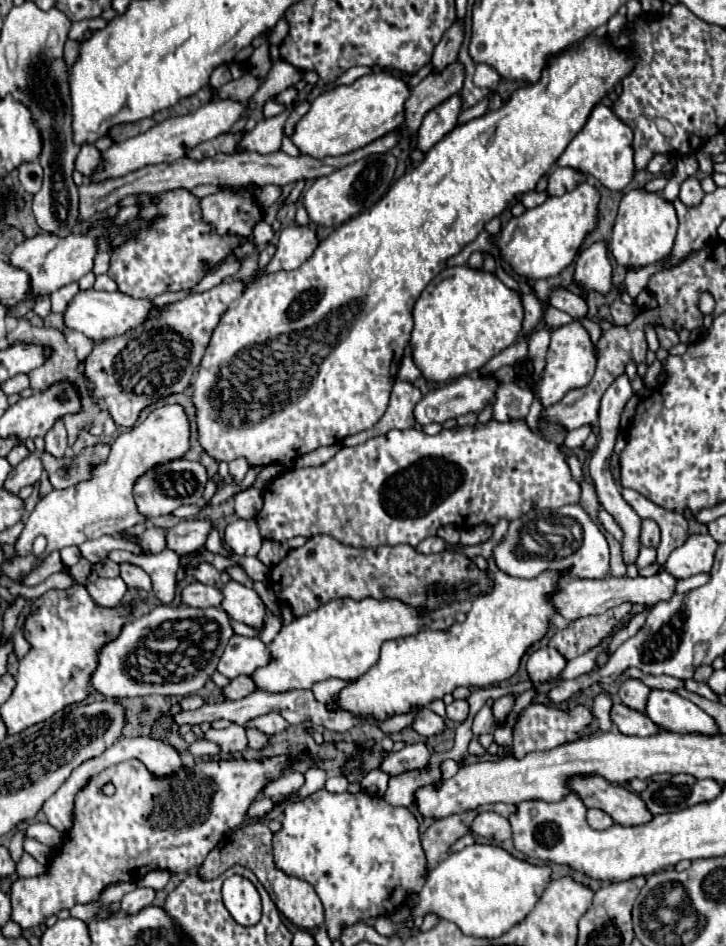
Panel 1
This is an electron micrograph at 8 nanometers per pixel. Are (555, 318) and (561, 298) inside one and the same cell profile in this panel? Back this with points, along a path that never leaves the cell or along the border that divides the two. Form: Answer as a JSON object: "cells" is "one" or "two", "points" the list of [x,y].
{"cells":"two","points":[[550,306],[556,307],[556,309],[564,311],[564,313],[568,313],[570,317],[574,318],[574,320]]}

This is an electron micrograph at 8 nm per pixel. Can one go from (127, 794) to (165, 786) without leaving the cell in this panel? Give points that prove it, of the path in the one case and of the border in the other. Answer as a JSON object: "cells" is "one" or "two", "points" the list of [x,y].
{"cells":"one","points":[[135,782]]}

